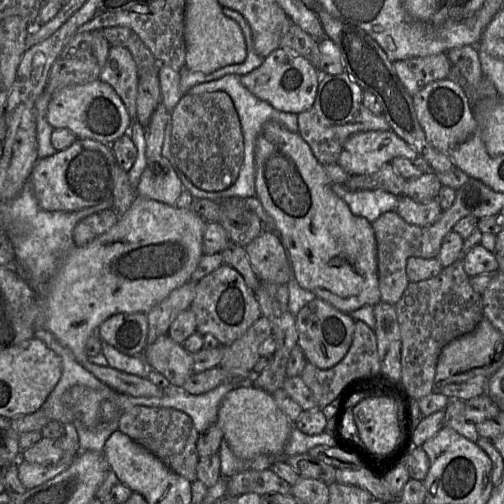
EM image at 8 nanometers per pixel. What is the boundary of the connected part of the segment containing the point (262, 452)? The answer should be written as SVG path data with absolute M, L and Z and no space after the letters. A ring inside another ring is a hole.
M241 384L226 394L218 410L216 423L222 429L224 441L240 459L284 454L293 422L276 405L272 394L251 384Z

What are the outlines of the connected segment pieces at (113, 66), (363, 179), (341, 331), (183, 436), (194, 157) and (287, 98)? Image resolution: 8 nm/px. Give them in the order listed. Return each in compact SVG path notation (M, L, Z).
M111 45L99 79L116 91L129 116L136 121L139 72L129 50L123 46Z
M390 162L373 173L352 175L343 185L352 191L384 190L402 196L405 184L406 180L394 170Z
M320 298L307 303L296 314L297 345L302 349L307 362L322 370L338 364L350 348L355 322L348 313L339 311Z
M133 406L121 414L118 420L118 431L150 451L176 474L191 483L197 480L196 467L199 456L196 442L199 433L192 419L185 413L175 409Z
M221 91L184 94L170 111L171 154L191 183L206 192L232 186L244 161L244 137L238 113L228 94Z
M277 48L258 68L241 76L241 83L254 96L269 103L274 109L299 114L313 105L320 77L321 72L304 57Z

